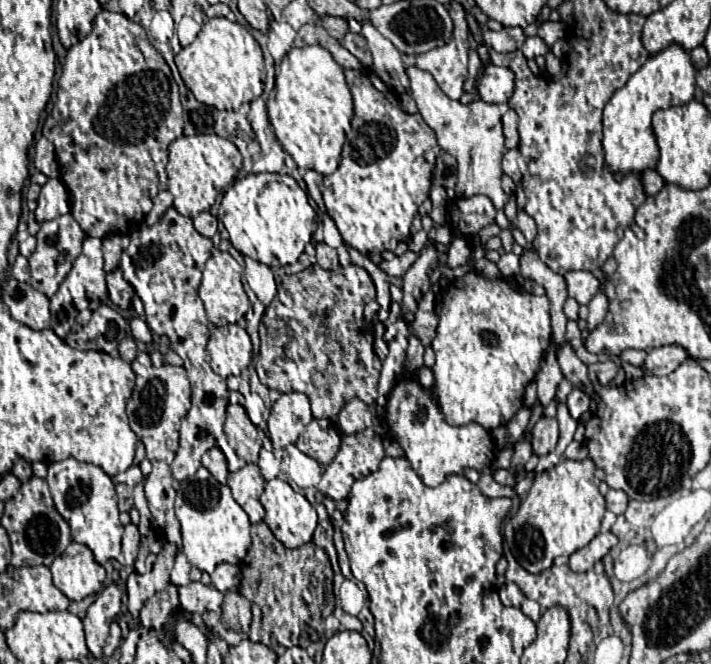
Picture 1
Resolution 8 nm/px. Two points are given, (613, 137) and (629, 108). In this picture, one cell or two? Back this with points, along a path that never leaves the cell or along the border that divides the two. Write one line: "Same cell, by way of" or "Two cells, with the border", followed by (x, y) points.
Same cell, by way of (624, 123)

